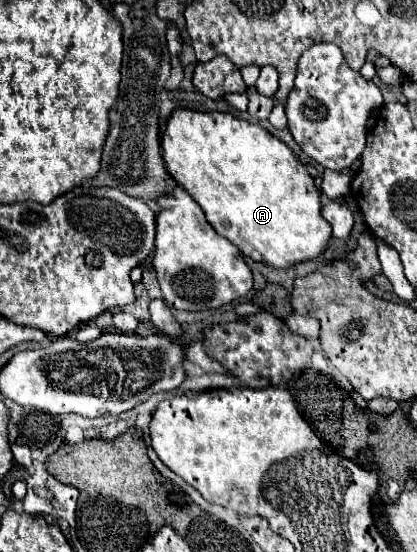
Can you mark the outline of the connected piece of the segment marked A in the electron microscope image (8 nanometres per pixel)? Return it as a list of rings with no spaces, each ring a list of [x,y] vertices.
[[[175,110],[161,132],[161,156],[167,172],[181,184],[189,196],[201,206],[209,224],[217,234],[233,242],[245,256],[273,268],[289,268],[307,260],[319,258],[333,234],[327,220],[321,216],[321,192],[307,172],[307,166],[291,148],[269,134],[259,124],[235,118],[227,112],[193,112]]]

